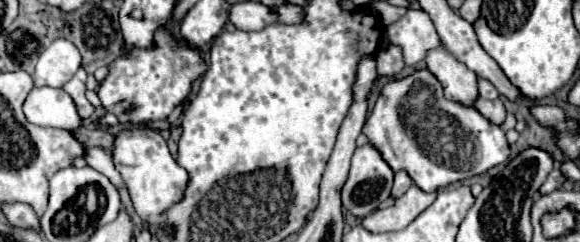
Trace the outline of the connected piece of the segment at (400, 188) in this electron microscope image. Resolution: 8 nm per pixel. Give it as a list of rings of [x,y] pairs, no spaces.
[[[397,173],[395,183],[393,183],[393,199],[399,199],[411,185],[413,185],[413,181],[407,173]]]

